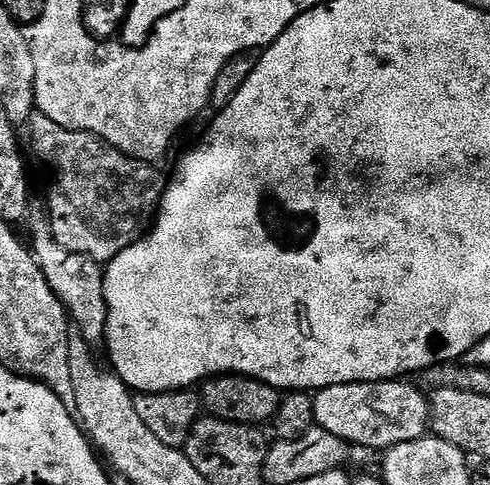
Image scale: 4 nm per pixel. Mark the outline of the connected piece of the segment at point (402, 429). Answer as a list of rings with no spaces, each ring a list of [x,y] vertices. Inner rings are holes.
[[[412,381],[356,382],[318,390],[313,394],[315,423],[344,442],[358,442],[378,452],[389,450],[395,444],[424,438],[431,422],[431,402],[427,394],[409,382]]]

